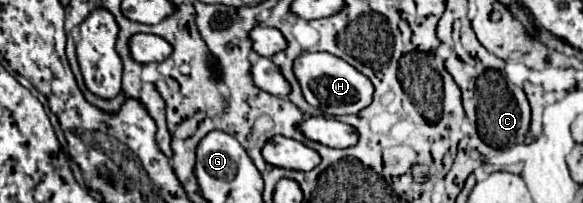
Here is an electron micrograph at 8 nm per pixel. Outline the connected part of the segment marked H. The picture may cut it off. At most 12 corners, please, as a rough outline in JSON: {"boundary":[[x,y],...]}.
{"boundary":[[331,53],[293,71],[309,105],[335,117],[371,105],[375,87]]}

